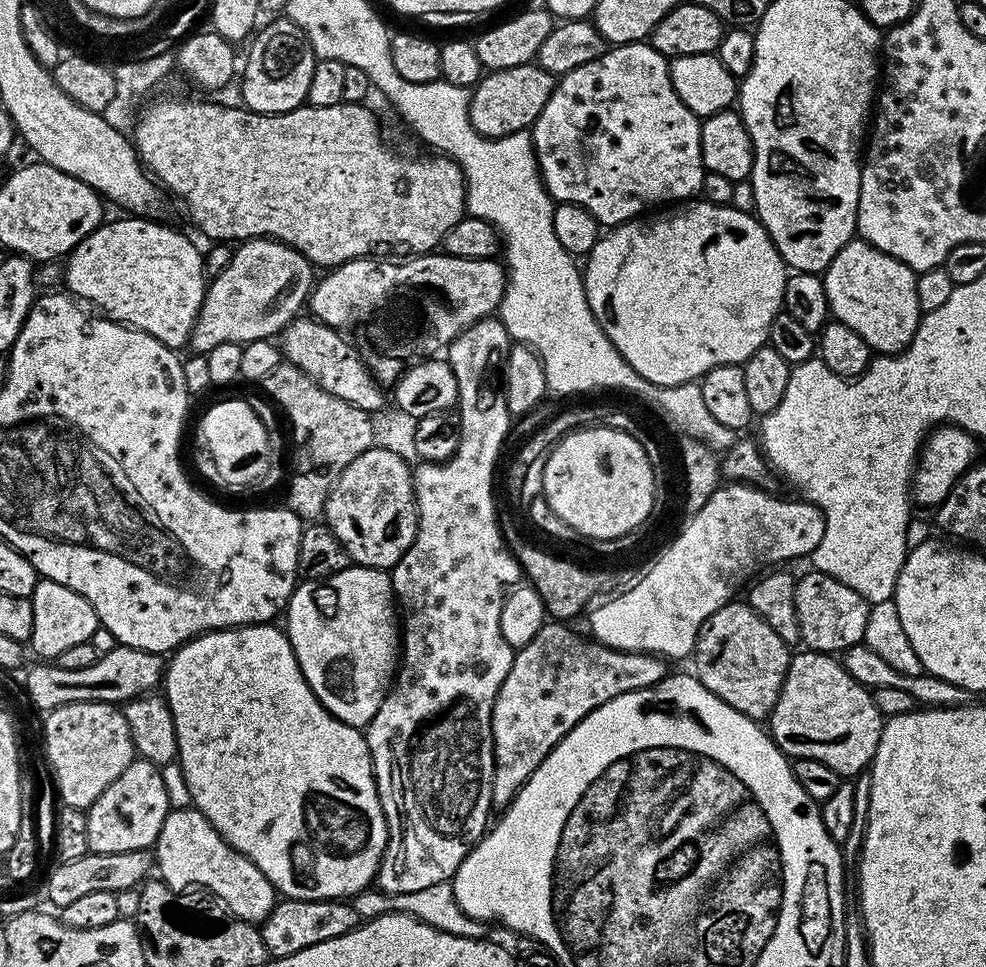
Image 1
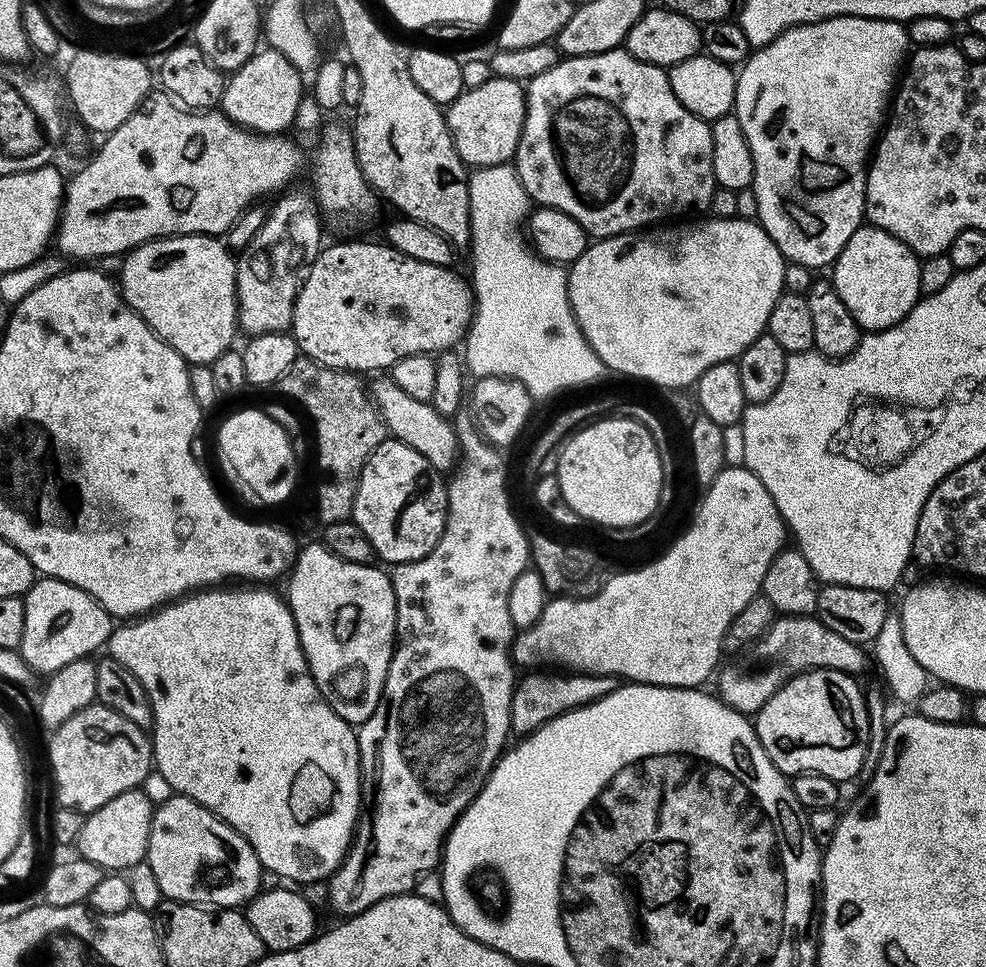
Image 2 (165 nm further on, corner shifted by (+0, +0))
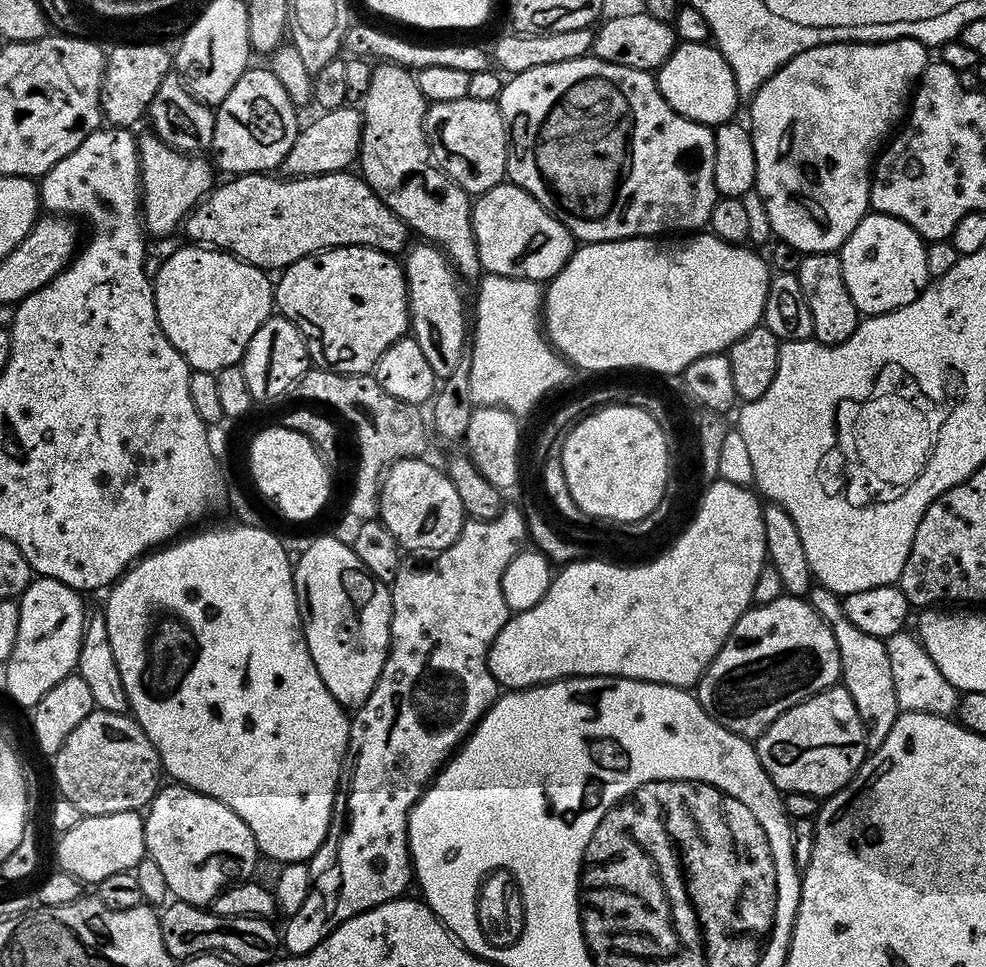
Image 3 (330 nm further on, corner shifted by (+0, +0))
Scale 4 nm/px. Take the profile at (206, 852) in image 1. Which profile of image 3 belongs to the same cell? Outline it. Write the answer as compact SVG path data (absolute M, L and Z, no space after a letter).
M161 787L146 809L144 847L158 862L168 891L177 901L208 906L223 888L239 884L257 871L254 834L230 806L193 788L171 787Z

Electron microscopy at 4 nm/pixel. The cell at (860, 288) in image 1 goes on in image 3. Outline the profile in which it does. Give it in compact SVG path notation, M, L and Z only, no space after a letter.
M872 212L858 222L856 229L841 248L838 255L842 262L842 278L846 278L846 290L850 290L850 298L854 298L854 306L865 317L886 314L890 310L898 310L906 306L906 302L914 302L922 289L927 288L930 277L926 270L926 241L918 235L906 222L881 212Z

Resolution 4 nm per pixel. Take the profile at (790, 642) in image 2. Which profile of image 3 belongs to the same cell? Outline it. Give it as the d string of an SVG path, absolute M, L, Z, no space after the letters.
M785 594L774 602L749 607L738 618L722 650L695 685L694 695L708 716L752 742L774 718L786 714L813 692L837 687L839 680L838 642L834 642L830 626L807 599Z

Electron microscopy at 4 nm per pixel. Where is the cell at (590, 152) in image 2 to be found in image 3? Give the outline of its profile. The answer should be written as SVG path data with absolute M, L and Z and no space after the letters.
M589 54L570 62L534 66L534 70L522 70L509 75L504 80L504 89L500 91L498 103L504 123L508 125L510 141L507 179L529 192L549 214L557 216L577 241L600 244L603 240L630 240L634 236L660 238L665 234L692 234L707 225L718 199L714 186L714 131L707 124L699 124L678 114L678 110L674 110L670 102L662 98L653 73L602 62L597 56Z

